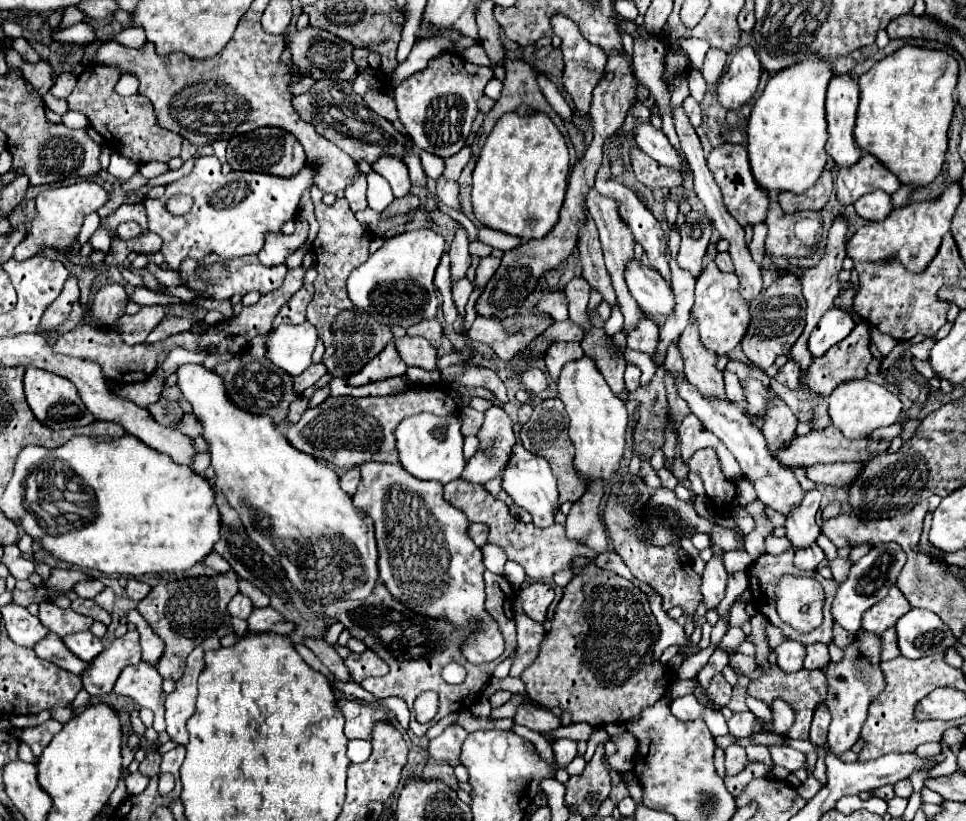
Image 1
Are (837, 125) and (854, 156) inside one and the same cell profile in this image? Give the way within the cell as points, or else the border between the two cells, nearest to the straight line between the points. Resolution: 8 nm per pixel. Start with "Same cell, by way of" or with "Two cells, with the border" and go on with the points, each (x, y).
Same cell, by way of (838, 141)

